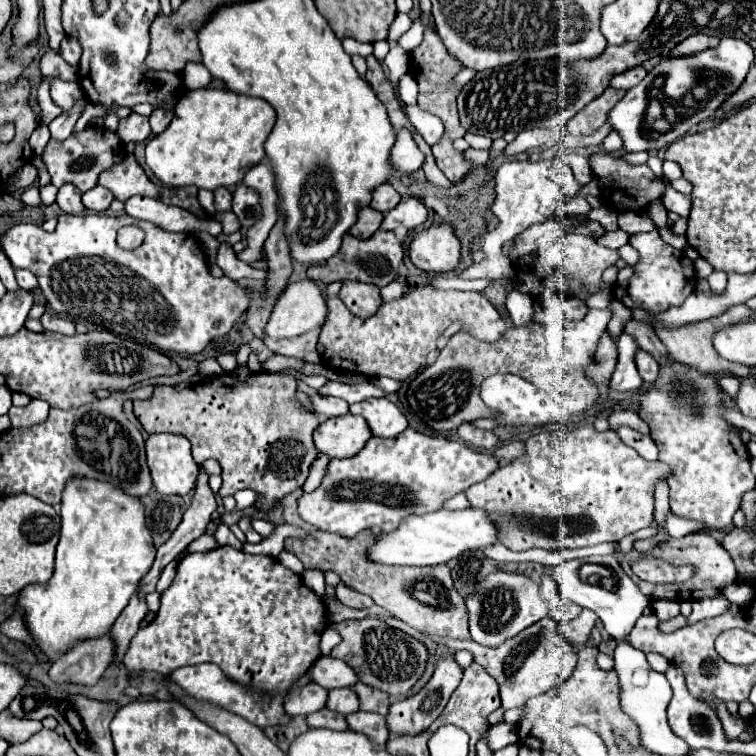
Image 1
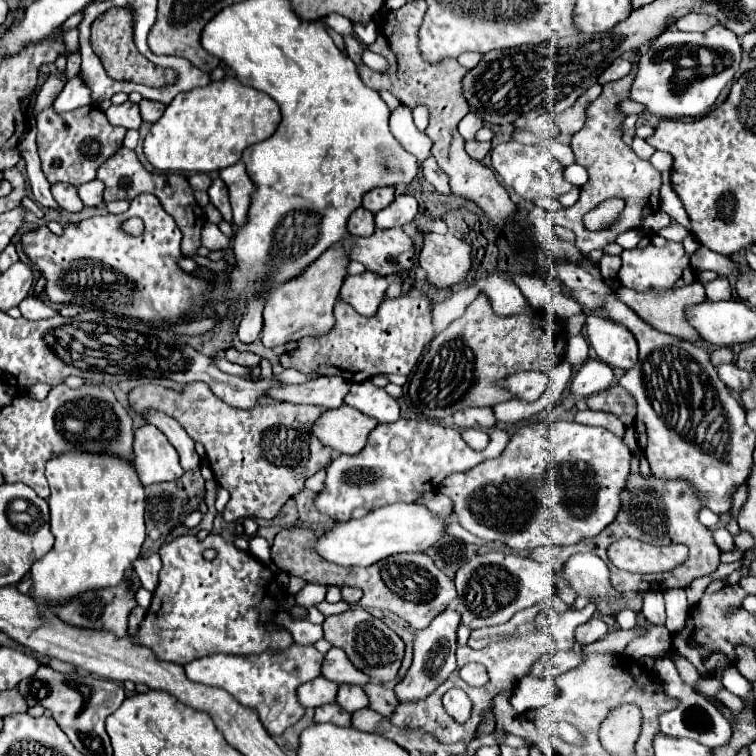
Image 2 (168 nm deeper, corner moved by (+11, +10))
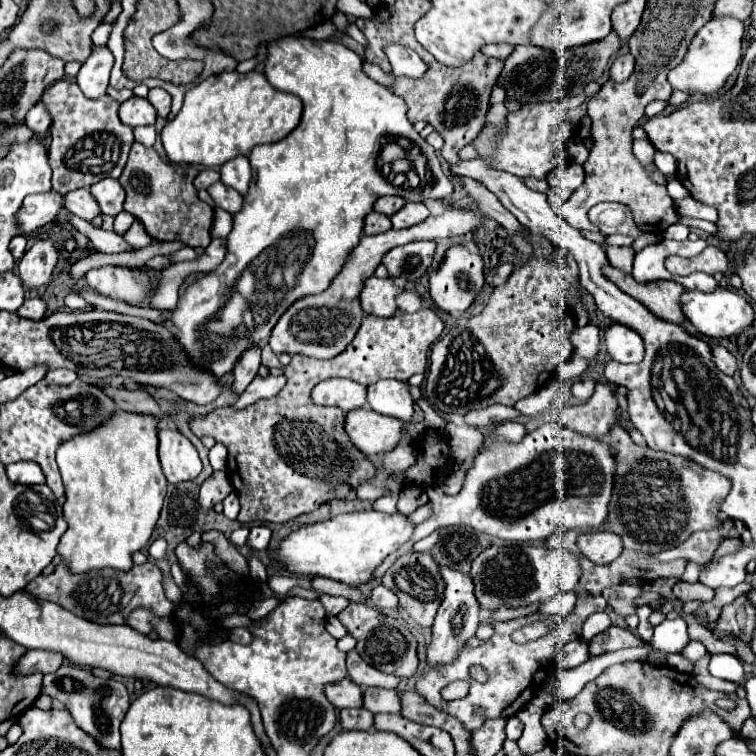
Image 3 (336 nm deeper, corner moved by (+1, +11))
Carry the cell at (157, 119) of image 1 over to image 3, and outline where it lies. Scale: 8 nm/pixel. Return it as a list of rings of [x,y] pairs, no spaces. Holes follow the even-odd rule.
[[[151,88],[147,100],[155,106],[155,110],[157,110],[157,114],[161,118],[169,116],[169,112],[171,112],[171,96],[163,88]]]

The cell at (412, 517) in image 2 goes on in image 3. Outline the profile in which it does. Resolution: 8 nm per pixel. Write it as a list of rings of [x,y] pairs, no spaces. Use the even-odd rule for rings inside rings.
[[[351,512],[343,516],[333,516],[315,524],[301,526],[299,530],[287,534],[277,546],[277,560],[285,570],[297,576],[323,576],[343,582],[351,588],[367,584],[375,568],[393,554],[401,544],[411,538],[413,524],[403,514],[383,514],[383,512]]]

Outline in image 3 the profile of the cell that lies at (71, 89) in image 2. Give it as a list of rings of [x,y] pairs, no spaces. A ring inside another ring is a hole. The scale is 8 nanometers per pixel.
[[[93,46],[91,56],[81,64],[77,78],[79,88],[87,98],[99,98],[109,86],[109,72],[113,66],[113,54],[107,46]]]

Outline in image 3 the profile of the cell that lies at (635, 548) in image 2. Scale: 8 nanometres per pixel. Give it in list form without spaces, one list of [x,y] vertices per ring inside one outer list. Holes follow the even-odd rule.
[[[725,520],[712,530],[703,530],[691,534],[683,544],[677,548],[669,548],[657,556],[657,560],[677,560],[683,558],[687,562],[695,564],[707,564],[713,560],[715,552],[725,538],[729,538],[729,532],[733,528],[733,520]]]

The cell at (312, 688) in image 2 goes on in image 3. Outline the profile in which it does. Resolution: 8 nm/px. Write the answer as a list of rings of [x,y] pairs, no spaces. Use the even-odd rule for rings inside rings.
[[[343,678],[341,682],[327,684],[325,694],[331,700],[331,704],[339,710],[343,710],[343,708],[361,708],[363,706],[363,692],[351,678]]]

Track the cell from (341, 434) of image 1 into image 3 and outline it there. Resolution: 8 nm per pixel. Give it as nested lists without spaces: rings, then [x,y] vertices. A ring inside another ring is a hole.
[[[351,410],[347,414],[347,434],[367,456],[377,456],[397,448],[403,436],[403,422],[399,418],[383,416],[373,410]]]

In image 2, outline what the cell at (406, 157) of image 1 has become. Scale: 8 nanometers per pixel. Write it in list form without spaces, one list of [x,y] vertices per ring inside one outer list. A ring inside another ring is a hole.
[[[399,105],[397,109],[391,111],[391,133],[393,137],[401,143],[401,147],[405,147],[405,151],[413,153],[417,157],[419,163],[423,163],[431,153],[431,141],[425,133],[417,131],[413,117],[411,117],[411,109],[407,109],[405,105]]]

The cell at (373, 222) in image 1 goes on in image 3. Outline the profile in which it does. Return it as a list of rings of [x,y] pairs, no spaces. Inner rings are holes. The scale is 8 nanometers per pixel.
[[[371,212],[367,218],[365,218],[365,228],[363,232],[365,234],[383,234],[391,230],[391,220],[379,212]]]

